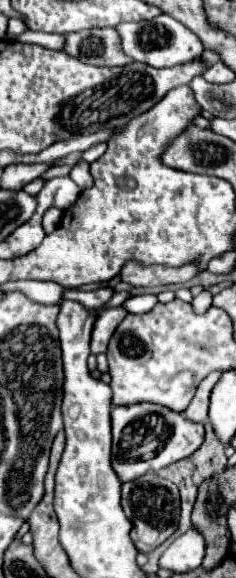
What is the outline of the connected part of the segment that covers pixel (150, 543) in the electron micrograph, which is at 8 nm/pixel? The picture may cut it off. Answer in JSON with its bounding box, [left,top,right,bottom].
[123,472,179,552]

